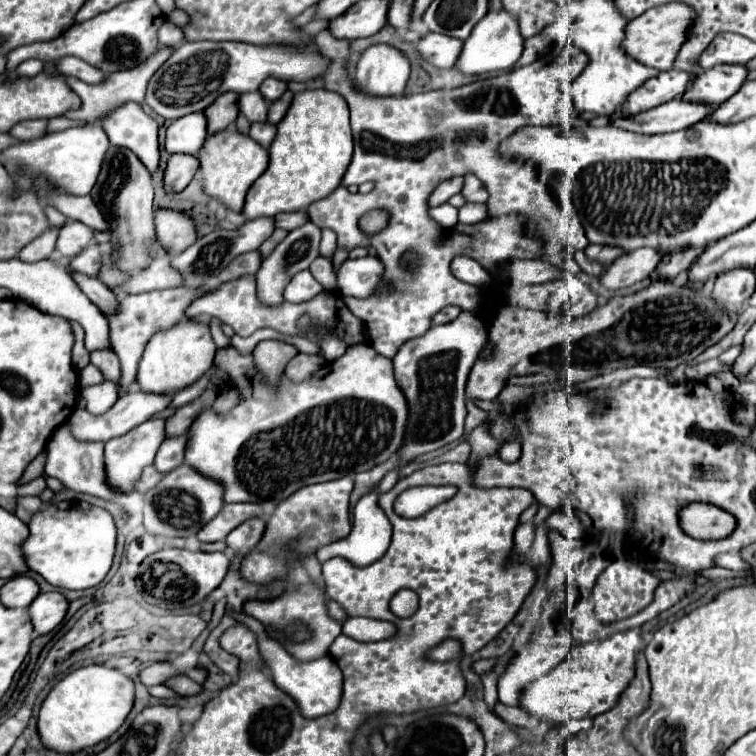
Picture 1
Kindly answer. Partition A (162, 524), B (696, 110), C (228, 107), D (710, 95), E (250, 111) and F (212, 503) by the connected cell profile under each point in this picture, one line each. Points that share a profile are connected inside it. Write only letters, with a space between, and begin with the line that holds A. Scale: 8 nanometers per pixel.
A F
B
C
D
E

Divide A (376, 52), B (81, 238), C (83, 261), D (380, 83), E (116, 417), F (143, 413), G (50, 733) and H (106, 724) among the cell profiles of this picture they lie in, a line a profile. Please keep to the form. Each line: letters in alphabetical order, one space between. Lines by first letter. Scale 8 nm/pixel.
A D
B
C
E F
G H

